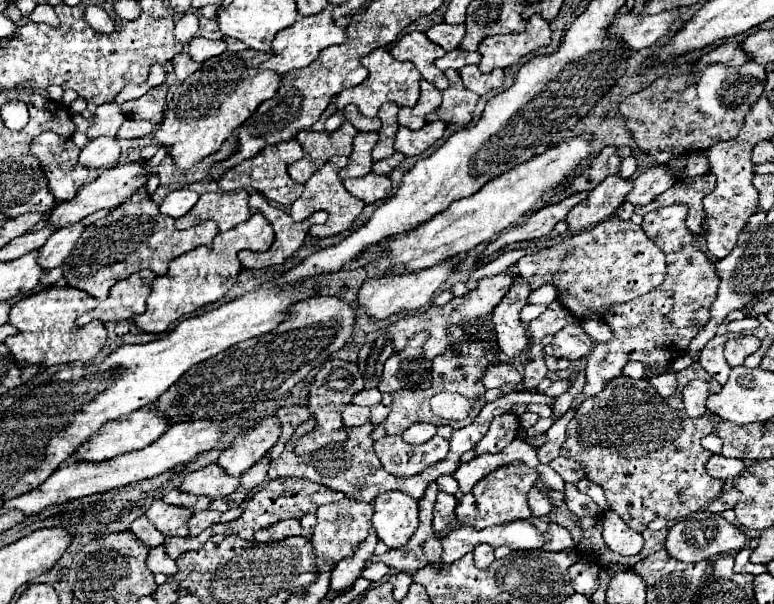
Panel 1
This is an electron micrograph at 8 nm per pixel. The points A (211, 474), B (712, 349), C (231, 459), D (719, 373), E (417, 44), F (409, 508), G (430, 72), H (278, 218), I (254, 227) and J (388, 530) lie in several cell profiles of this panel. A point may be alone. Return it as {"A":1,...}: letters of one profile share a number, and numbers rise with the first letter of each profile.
{"A":1,"B":2,"C":3,"D":2,"E":4,"F":5,"G":4,"H":6,"I":7,"J":5}

